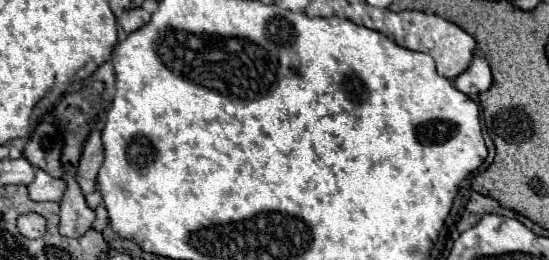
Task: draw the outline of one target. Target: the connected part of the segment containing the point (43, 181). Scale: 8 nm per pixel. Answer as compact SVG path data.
M35 170L35 180L27 186L31 200L60 202L66 187L63 178L54 179L43 170Z

